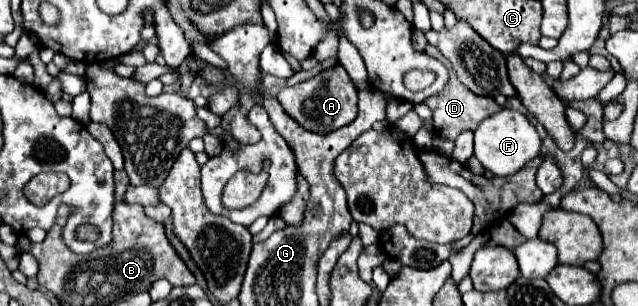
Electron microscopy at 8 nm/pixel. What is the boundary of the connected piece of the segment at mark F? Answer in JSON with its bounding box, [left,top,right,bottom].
[474,109,540,177]

